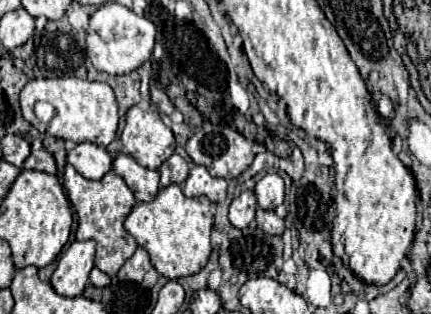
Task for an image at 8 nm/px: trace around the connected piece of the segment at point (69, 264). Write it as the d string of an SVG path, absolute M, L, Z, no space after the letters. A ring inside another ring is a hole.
M93 241L71 243L71 247L61 255L57 269L51 277L53 289L63 297L81 295L93 269L93 257L95 257Z

